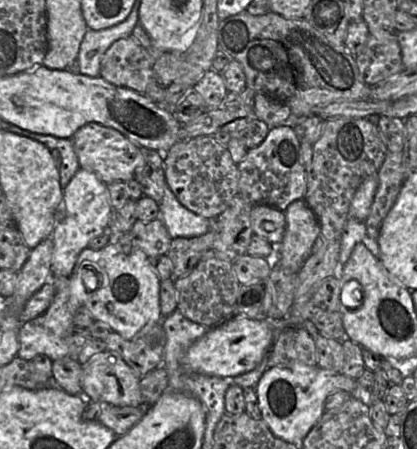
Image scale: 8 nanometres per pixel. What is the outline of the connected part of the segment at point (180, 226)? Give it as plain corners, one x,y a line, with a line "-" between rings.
167,186
159,205
159,217
164,223
170,237
198,237
211,227
211,220
204,218
184,207

